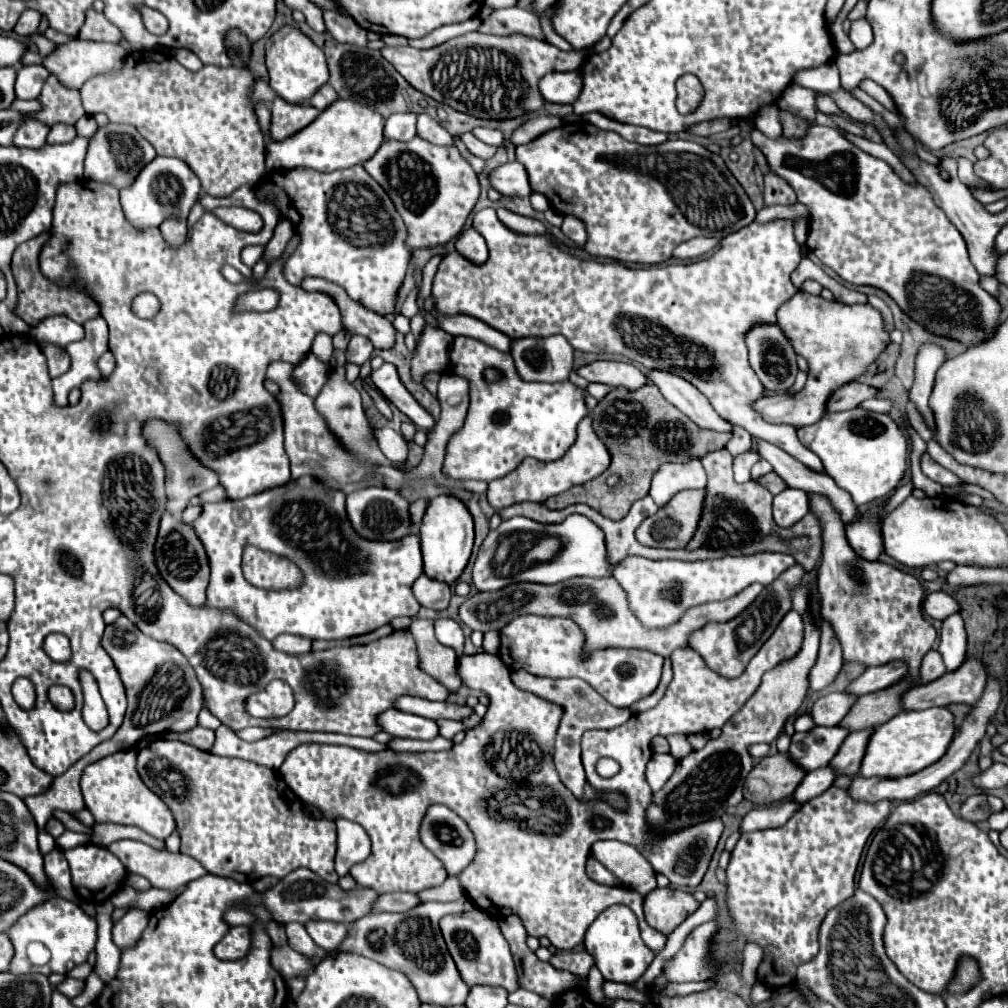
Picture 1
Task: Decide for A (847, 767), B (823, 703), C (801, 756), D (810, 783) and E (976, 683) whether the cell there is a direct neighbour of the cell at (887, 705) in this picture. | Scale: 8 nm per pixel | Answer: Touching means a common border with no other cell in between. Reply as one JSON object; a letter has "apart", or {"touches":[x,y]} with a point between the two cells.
{"A":{"touches":[861,729]},"B":{"touches":[847,711]},"C":{"touches":[844,728]},"D":"apart","E":{"touches":[900,694]}}

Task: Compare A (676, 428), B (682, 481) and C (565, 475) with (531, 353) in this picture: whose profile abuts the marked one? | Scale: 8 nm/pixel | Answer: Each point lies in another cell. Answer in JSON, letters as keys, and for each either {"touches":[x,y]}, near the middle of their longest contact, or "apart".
{"A":"apart","B":"apart","C":"apart"}

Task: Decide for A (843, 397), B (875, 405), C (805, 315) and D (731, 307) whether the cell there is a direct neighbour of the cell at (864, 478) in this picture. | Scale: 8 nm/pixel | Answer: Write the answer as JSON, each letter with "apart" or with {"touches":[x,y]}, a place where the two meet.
{"A":{"touches":[842,410]},"B":{"touches":[872,411]},"C":{"touches":[811,423]},"D":{"touches":[809,449]}}

